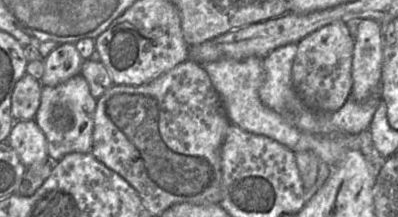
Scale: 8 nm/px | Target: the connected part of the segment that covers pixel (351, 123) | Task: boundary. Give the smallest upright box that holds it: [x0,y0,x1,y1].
[259,43,382,134]

